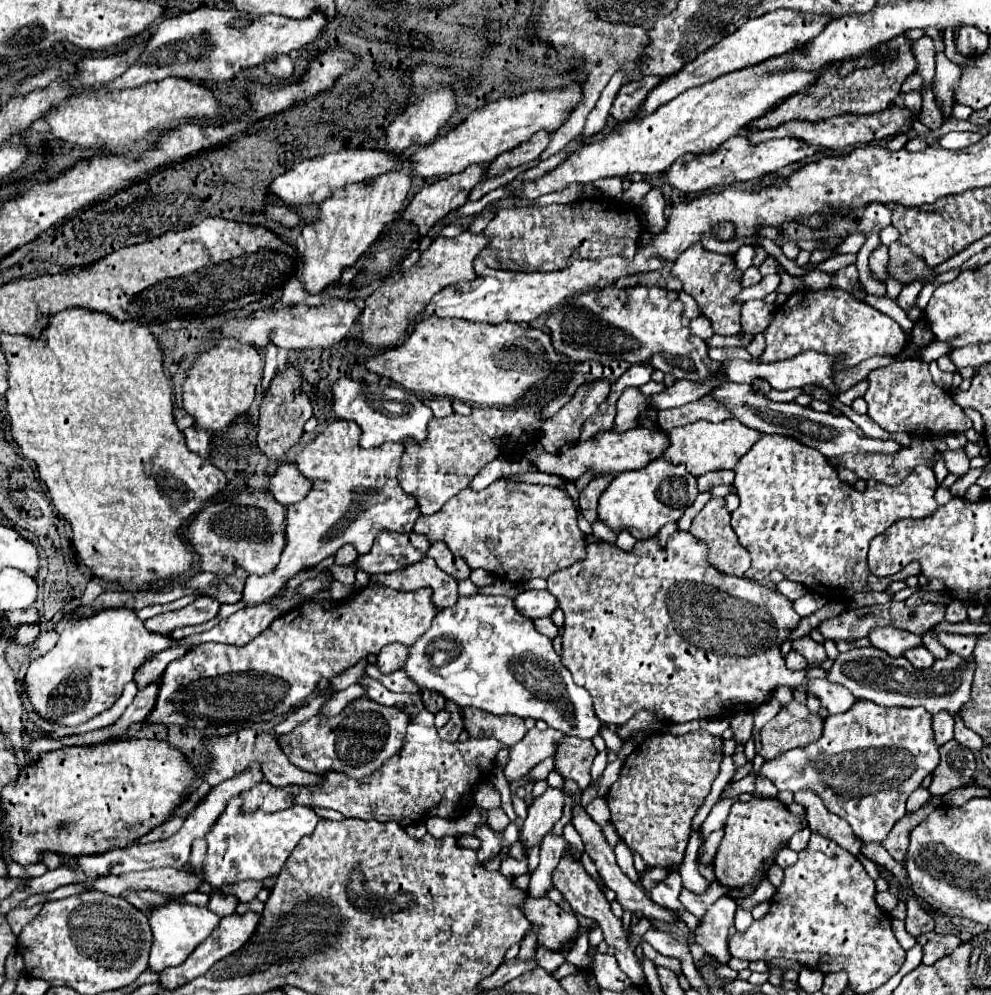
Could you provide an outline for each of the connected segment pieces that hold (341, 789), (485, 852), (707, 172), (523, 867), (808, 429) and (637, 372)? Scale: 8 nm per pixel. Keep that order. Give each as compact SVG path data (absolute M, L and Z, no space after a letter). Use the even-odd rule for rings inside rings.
M424 710L420 712L420 716L412 718L408 724L408 732L406 732L406 740L404 740L404 748L390 760L384 762L384 766L380 770L376 770L372 776L362 778L362 780L354 780L348 778L346 774L338 774L338 772L326 772L326 780L324 784L318 786L286 786L286 788L276 788L268 782L256 784L254 788L250 788L248 792L242 792L240 798L244 800L242 808L246 812L252 810L264 810L264 812L276 812L276 810L284 810L296 804L302 806L320 806L320 808L332 808L342 812L346 818L362 818L362 820L378 820L378 822L398 822L400 826L408 826L412 822L426 822L432 816L442 816L442 818L454 818L456 812L464 812L464 806L460 802L460 796L464 792L472 792L476 788L476 784L480 780L486 778L486 774L492 770L494 760L496 760L496 752L500 748L509 749L502 746L498 740L494 738L468 738L466 742L446 742L440 740L438 730L434 726L434 714Z
M480 826L480 828L476 830L476 836L482 840L482 846L478 848L478 862L480 862L480 864L486 862L492 854L498 854L498 852L500 852L500 842L498 842L498 838L494 836L492 828Z
M732 136L732 140L726 140L720 148L716 148L716 152L708 152L704 156L680 156L680 160L676 160L676 164L672 164L672 168L664 172L664 176L670 186L682 192L704 192L712 186L730 186L736 182L762 178L802 158L810 158L818 154L818 150L820 150L818 146L802 144L800 138L792 138L792 136L772 138L760 144L748 144L746 136Z
M508 856L500 864L500 872L504 876L520 876L520 874L528 872L528 862L526 860L520 862L520 860L514 860Z
M726 380L712 392L716 400L724 400L728 408L732 408L732 418L740 420L742 424L756 428L764 434L782 434L792 436L800 440L802 444L808 444L816 450L820 450L826 458L836 458L846 452L898 452L900 444L894 440L876 440L866 436L850 418L846 416L834 416L830 412L816 412L810 406L800 406L796 402L774 402L766 394L756 392L748 384L732 384L732 380Z
M644 362L644 364L638 364L638 366L632 364L632 366L612 384L612 390L610 390L610 396L608 396L608 404L614 404L626 388L646 384L646 382L650 380L652 372L654 372L654 368L648 368L646 362Z

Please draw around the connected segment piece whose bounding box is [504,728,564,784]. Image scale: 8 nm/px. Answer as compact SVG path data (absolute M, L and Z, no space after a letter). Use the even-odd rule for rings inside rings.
M532 728L526 732L526 736L510 748L510 760L504 768L504 776L508 784L522 780L538 762L552 756L556 750L556 744L560 742L564 734L560 730L544 730Z

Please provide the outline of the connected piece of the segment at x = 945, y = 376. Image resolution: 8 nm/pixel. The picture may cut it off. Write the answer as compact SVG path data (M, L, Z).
M931 362L929 364L929 371L934 380L934 382L943 388L950 389L952 380L953 380L953 373L943 372L938 368L937 362Z

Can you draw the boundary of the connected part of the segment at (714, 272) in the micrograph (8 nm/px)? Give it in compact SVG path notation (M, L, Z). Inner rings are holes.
M694 244L684 252L684 256L680 256L680 260L674 262L672 276L682 280L686 294L694 294L694 300L698 302L702 314L710 320L714 334L722 336L740 334L742 302L738 302L736 296L742 292L742 274L736 270L734 256L708 252L702 248L702 244Z

